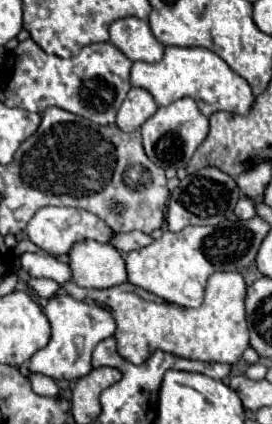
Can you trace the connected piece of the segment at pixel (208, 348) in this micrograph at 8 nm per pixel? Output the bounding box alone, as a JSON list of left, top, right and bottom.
[63,273,249,365]

